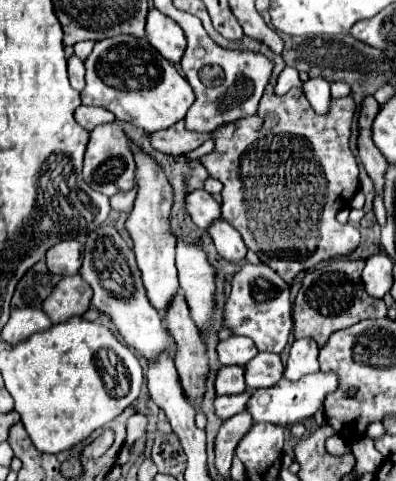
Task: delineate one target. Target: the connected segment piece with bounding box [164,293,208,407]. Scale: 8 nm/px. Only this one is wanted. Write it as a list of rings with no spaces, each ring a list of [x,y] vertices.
[[[178,293],[170,307],[168,307],[168,313],[164,317],[166,321],[166,329],[168,333],[174,337],[176,341],[176,369],[178,369],[178,375],[180,375],[180,383],[182,383],[182,389],[186,393],[186,397],[192,401],[194,407],[200,405],[202,401],[202,395],[204,395],[204,381],[206,381],[206,373],[208,373],[208,359],[206,359],[206,349],[204,349],[204,343],[198,335],[198,329],[194,325],[194,321],[190,319],[190,313],[188,313],[188,305],[182,297],[182,293]]]

